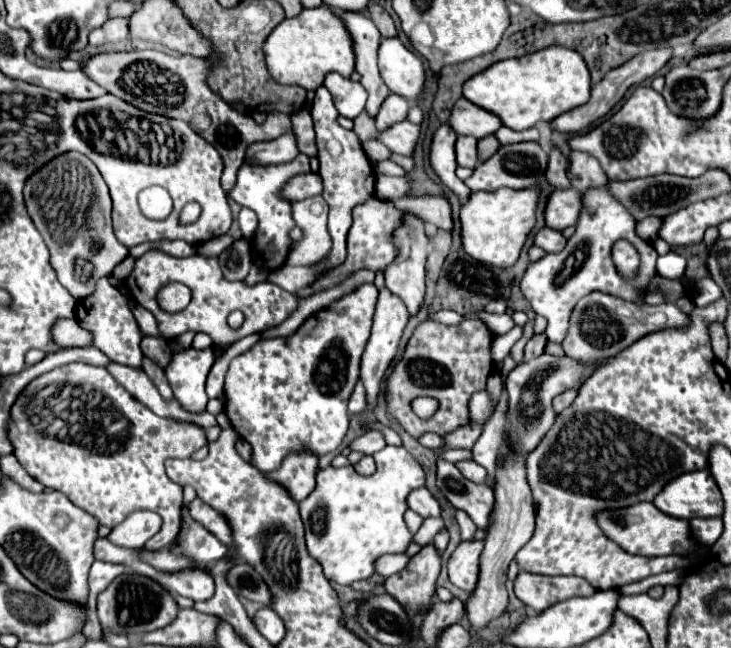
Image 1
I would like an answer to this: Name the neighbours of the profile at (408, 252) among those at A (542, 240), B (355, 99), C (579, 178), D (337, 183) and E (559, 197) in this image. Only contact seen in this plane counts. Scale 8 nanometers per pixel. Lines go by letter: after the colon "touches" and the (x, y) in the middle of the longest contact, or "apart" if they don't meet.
A: apart
B: apart
C: apart
D: apart
E: apart

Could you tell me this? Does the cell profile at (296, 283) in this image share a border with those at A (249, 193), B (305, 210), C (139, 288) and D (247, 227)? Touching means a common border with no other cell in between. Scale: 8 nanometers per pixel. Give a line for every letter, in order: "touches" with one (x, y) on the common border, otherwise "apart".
A: touches (278, 269)
B: touches (300, 265)
C: touches (281, 287)
D: apart

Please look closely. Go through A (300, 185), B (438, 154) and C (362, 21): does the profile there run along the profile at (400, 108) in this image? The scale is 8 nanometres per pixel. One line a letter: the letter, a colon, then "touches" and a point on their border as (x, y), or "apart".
A: apart
B: apart
C: touches (381, 105)

